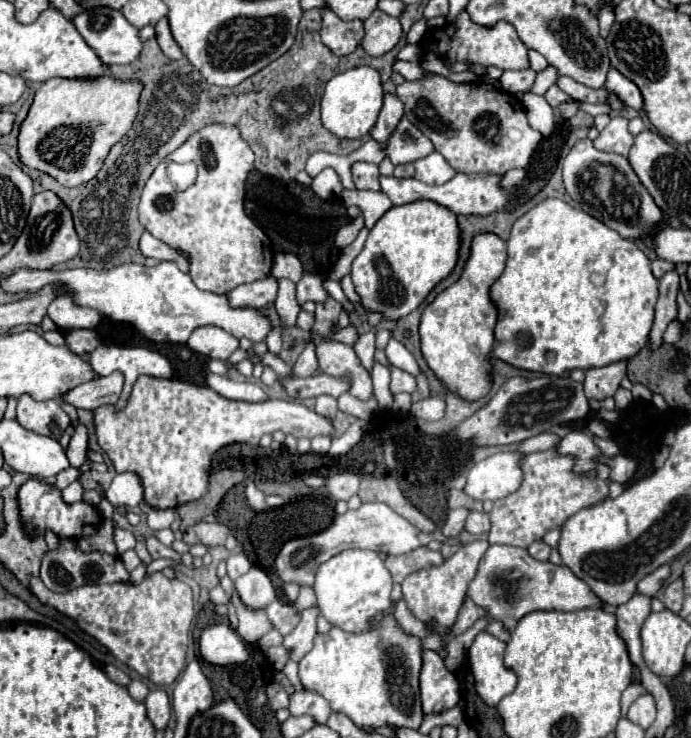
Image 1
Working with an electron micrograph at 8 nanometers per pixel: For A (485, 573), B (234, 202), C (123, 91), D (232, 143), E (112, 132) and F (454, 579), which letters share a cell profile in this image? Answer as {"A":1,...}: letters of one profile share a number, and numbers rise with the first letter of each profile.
{"A":1,"B":2,"C":3,"D":2,"E":3,"F":4}

